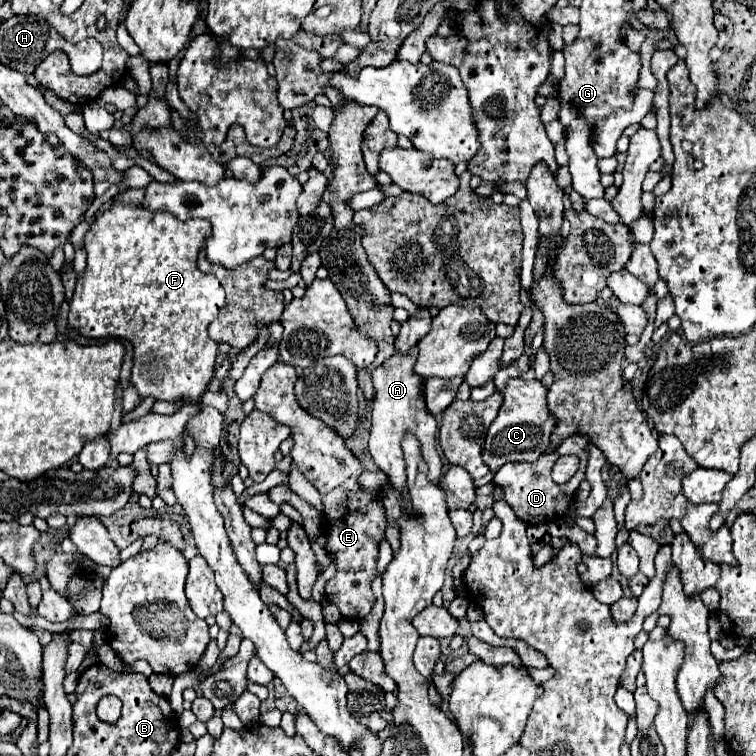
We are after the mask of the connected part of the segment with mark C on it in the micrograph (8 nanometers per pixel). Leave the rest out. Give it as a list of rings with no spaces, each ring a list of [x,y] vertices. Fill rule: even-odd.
[[[510,379],[506,389],[502,391],[504,403],[498,411],[498,417],[492,421],[490,431],[484,441],[482,461],[490,467],[490,471],[498,471],[508,461],[528,461],[534,463],[544,451],[550,449],[548,437],[554,429],[554,417],[546,407],[546,389],[536,379]]]

